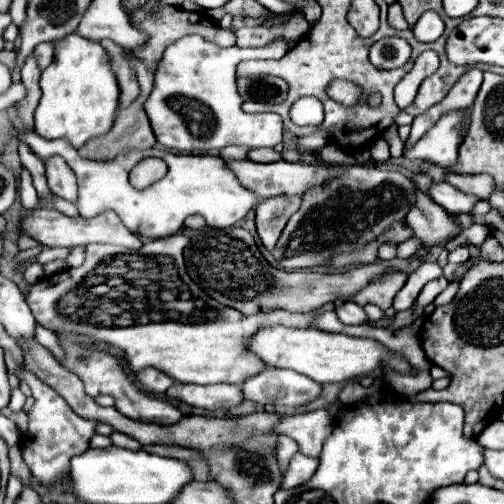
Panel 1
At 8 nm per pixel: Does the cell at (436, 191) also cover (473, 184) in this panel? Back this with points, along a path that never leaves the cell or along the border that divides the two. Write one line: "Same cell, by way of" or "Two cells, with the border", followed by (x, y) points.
Two cells, with the border (445, 182), (466, 193), (466, 195), (478, 197), (479, 200)

